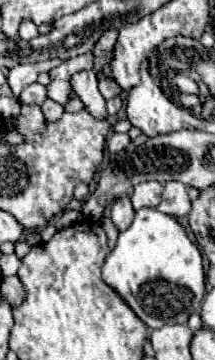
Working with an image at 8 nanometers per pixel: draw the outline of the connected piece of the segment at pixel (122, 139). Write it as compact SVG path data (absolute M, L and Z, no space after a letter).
M113 133L113 135L109 137L109 141L107 141L107 147L109 147L111 153L119 153L119 151L123 151L129 143L131 143L129 133Z

